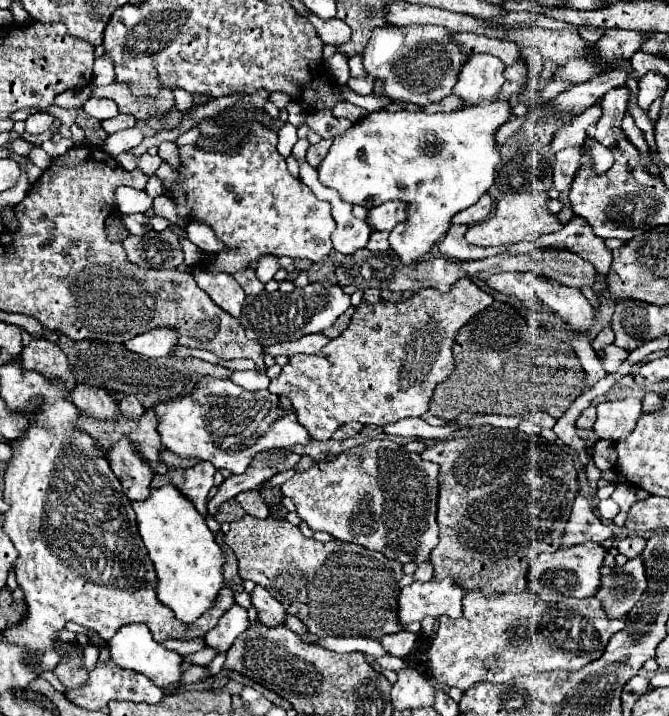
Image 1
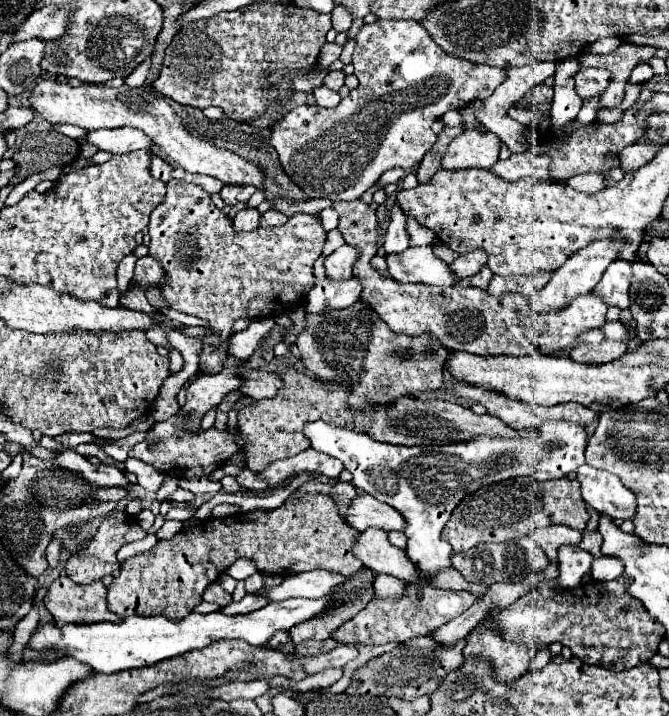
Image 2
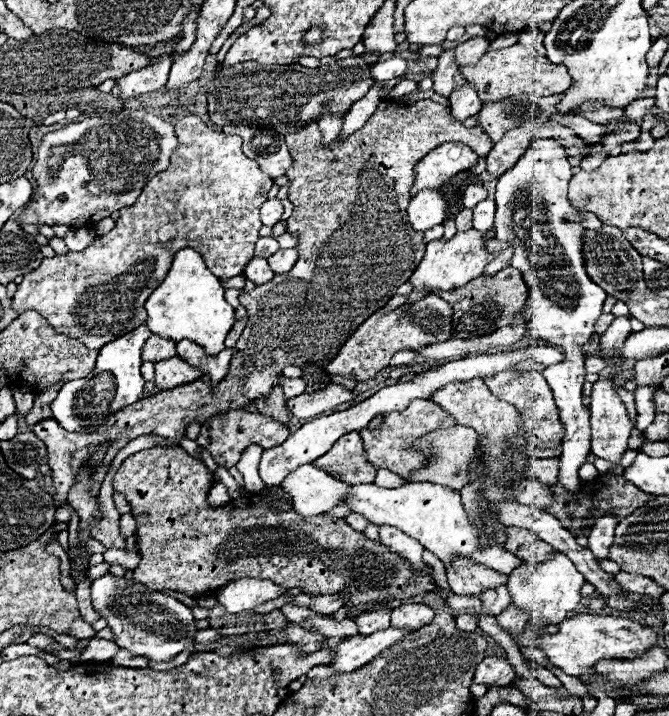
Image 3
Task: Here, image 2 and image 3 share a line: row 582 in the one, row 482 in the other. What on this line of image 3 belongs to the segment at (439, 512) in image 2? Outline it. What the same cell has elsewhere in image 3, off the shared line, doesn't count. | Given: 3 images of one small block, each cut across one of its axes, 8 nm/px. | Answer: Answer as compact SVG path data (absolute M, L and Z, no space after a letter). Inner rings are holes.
M406 482L400 488L380 488L376 484L358 484L350 488L350 494L340 504L348 504L352 512L362 514L372 524L394 526L408 536L416 538L426 550L436 554L446 568L456 558L470 558L474 564L482 564L490 570L510 576L512 570L526 564L522 558L506 552L498 544L480 546L478 528L470 524L464 506L460 504L460 492L432 484L432 482Z

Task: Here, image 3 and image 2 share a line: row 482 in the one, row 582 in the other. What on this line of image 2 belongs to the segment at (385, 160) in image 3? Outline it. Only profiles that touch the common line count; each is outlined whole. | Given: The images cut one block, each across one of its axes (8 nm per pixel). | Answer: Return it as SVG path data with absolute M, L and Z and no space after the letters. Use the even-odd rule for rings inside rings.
M68 576L56 578L48 588L46 608L54 616L56 626L120 620L106 608L106 586L100 580L80 586Z

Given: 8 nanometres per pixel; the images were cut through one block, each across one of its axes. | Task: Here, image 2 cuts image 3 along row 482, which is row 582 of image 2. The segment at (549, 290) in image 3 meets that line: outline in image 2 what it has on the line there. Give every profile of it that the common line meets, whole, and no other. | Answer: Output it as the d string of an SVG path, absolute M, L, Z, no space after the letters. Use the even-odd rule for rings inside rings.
M560 546L558 562L560 562L558 582L564 588L574 588L582 582L582 576L590 572L592 556L586 554L584 550L580 550L578 546Z

